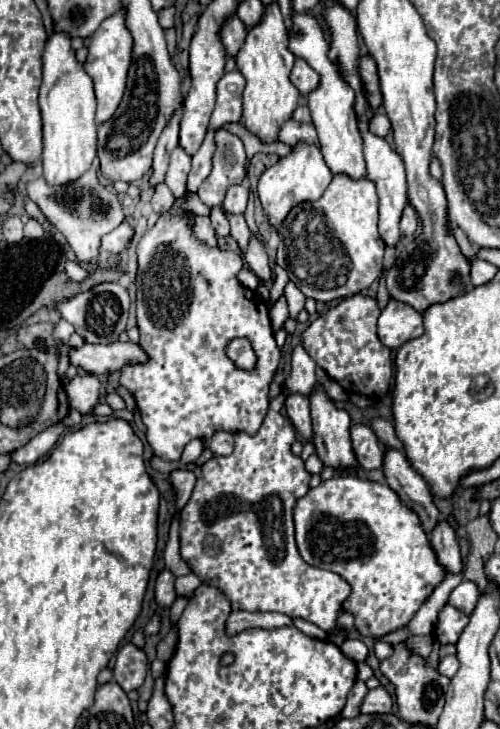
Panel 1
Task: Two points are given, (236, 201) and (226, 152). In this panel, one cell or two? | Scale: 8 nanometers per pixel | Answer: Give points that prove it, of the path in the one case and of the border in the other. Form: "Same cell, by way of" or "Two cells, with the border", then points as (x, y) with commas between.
Two cells, with the border (222, 205), (224, 203), (226, 192), (228, 191), (228, 188), (230, 188), (230, 186), (235, 186), (246, 182)

